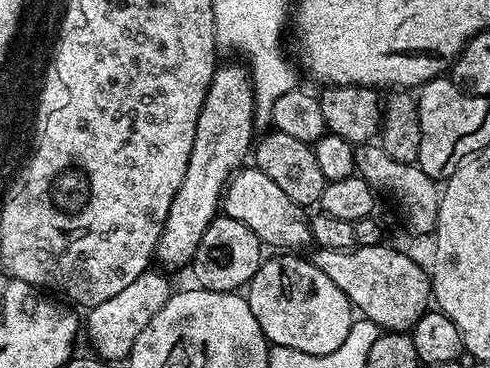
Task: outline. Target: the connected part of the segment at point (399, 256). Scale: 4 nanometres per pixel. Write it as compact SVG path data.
M387 243L351 250L316 248L314 254L316 268L348 296L353 309L363 319L374 321L381 330L408 332L418 318L429 311L432 282L425 265L423 268L415 264L406 253L396 248L387 248Z

